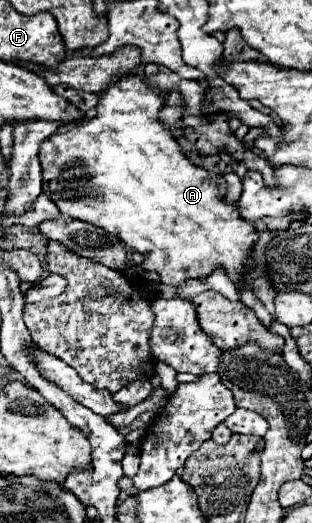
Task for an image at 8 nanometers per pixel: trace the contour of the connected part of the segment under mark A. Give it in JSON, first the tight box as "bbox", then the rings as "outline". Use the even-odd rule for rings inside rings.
{"bbox":[40,76,258,286],"outline":[[[126,76],[126,80],[112,84],[100,94],[96,118],[84,120],[76,130],[50,136],[42,142],[40,164],[44,194],[54,200],[60,212],[100,226],[132,250],[138,250],[145,256],[142,268],[158,272],[164,284],[180,286],[192,278],[204,280],[216,268],[224,268],[234,284],[244,282],[248,278],[246,266],[250,264],[258,230],[240,216],[236,204],[224,202],[222,180],[206,168],[198,168],[184,156],[172,132],[158,120],[158,110],[164,104],[166,98],[138,76]]]}

